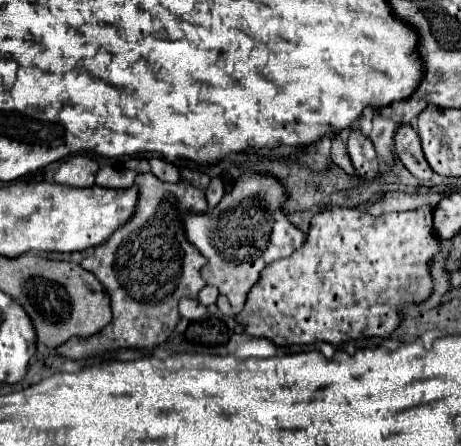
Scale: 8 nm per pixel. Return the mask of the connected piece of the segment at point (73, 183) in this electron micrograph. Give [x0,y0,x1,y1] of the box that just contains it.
[54,155,98,187]

